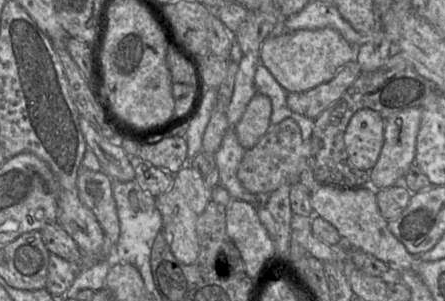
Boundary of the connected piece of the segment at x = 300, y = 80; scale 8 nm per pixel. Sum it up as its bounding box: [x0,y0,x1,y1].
[259,29,355,92]

